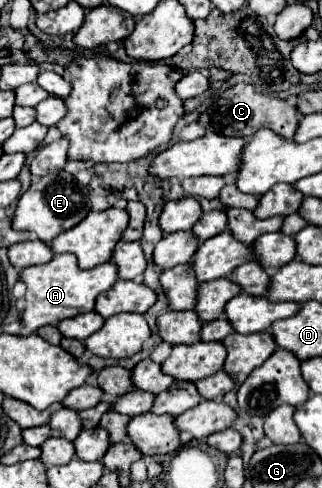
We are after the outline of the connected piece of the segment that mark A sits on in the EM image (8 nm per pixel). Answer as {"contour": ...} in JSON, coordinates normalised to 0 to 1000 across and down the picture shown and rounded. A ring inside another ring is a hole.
{"contour":[[[174,520],[161,537],[130,545],[93,545],[75,549],[62,561],[62,574],[81,578],[81,631],[68,643],[68,684],[99,684],[124,668],[143,664],[180,664],[186,656],[224,652],[255,639],[286,639],[298,627],[298,611],[342,594],[366,578],[366,553],[348,545],[348,537],[292,545],[286,553],[255,553],[242,545],[242,533],[230,520]]]}

